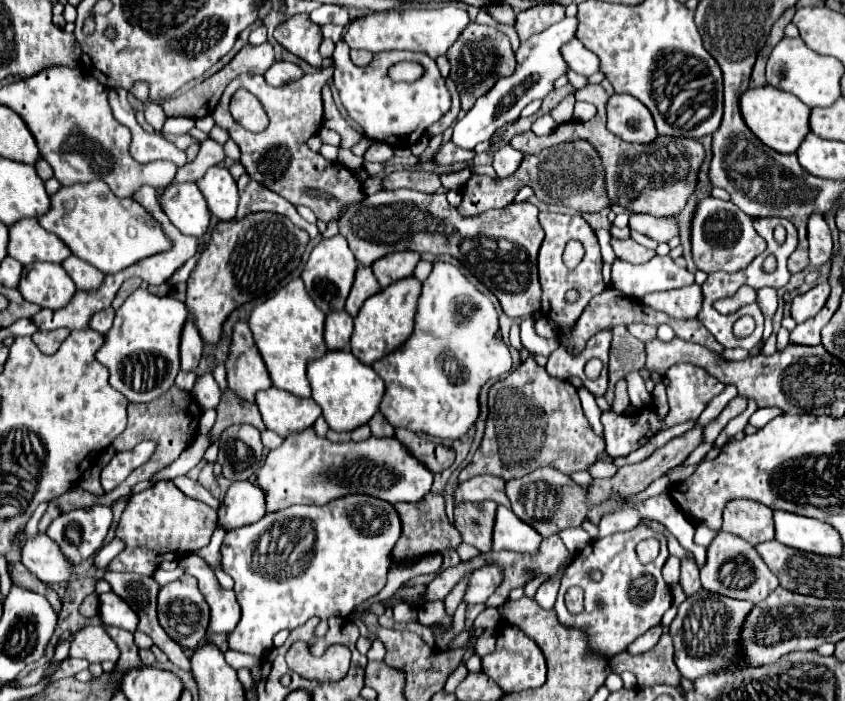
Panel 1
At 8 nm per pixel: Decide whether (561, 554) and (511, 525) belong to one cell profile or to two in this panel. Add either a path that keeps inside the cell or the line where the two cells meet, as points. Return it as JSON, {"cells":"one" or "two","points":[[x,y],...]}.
{"cells":"two","points":[[492,549],[495,552],[509,551],[522,555],[537,555],[539,553],[542,541],[544,539]]}

